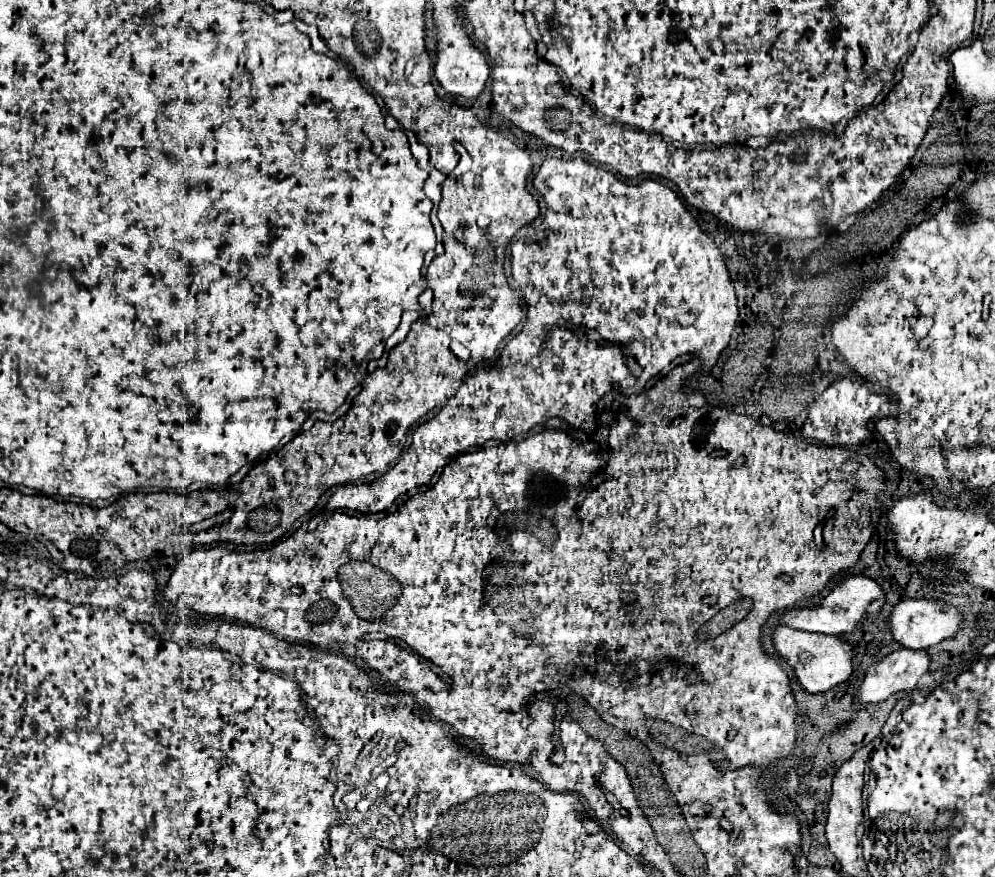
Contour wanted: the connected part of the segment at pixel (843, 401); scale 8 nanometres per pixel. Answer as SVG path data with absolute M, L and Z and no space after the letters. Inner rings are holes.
M841 379L835 381L821 397L817 397L809 409L809 417L805 421L805 425L801 427L805 437L817 439L825 445L835 445L835 443L855 443L863 441L867 437L869 431L869 419L875 419L879 415L879 411L871 411L869 409L869 397L865 395L865 385L863 381L855 381L855 379ZM853 401L857 401L857 407L853 407Z

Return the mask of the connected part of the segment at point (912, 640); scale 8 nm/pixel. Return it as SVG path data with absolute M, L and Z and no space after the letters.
M905 599L893 609L893 615L889 617L889 631L893 633L895 641L899 641L903 647L909 649L933 647L945 639L953 639L959 633L959 629L961 629L961 615L957 615L957 609L953 605L937 601Z

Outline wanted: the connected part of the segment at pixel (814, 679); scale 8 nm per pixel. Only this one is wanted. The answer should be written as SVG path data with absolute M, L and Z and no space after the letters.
M777 627L773 633L773 643L777 653L789 661L799 683L809 693L825 693L833 689L835 685L845 683L849 675L853 673L853 657L855 657L853 645L849 645L847 641L835 635L807 633L807 631L797 631L791 627Z

